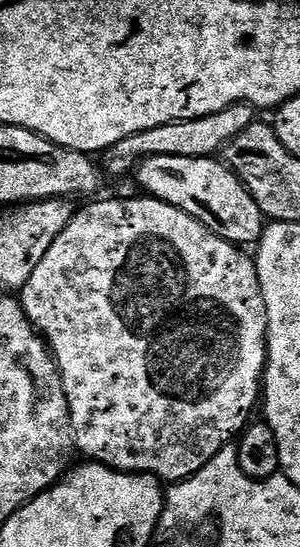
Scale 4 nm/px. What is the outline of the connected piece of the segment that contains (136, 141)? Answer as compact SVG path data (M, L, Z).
M237 103L218 111L214 115L199 117L193 121L178 121L170 125L164 125L160 129L151 129L134 134L133 137L122 139L112 149L107 150L108 169L112 173L131 174L138 162L145 157L157 157L158 155L178 155L179 157L211 157L219 154L224 146L231 143L246 127L257 120L258 113L253 106Z

